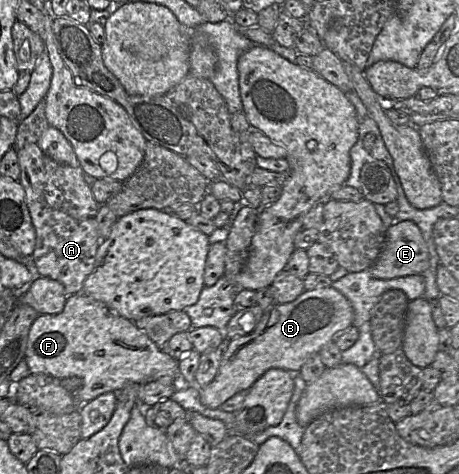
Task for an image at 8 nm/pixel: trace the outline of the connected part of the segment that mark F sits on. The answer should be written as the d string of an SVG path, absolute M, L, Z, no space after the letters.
M78 293L68 295L62 312L39 314L30 327L24 360L31 374L43 373L56 378L78 377L82 386L75 392L80 408L107 392L119 392L130 383L144 384L160 378L178 378L178 360L164 353L134 322L108 309L103 303Z

